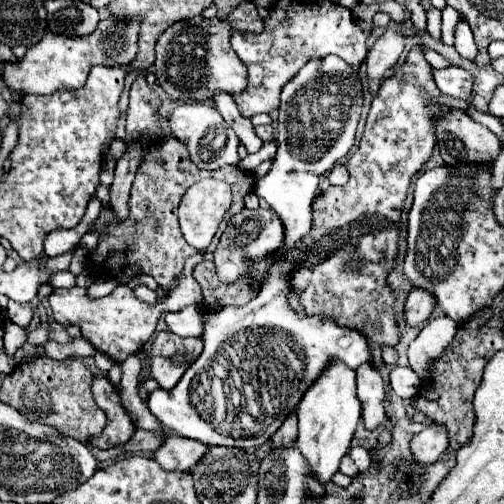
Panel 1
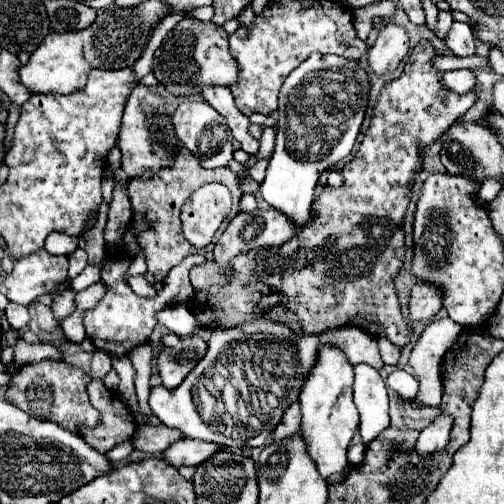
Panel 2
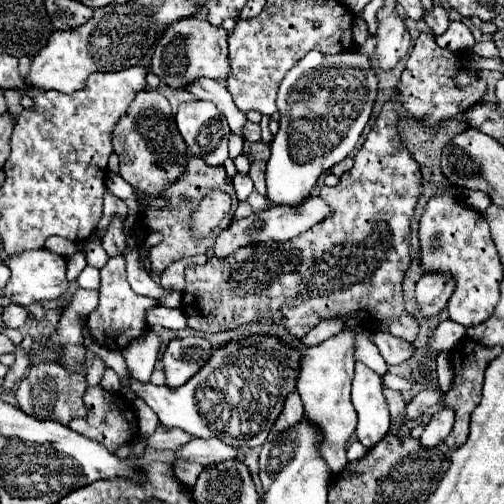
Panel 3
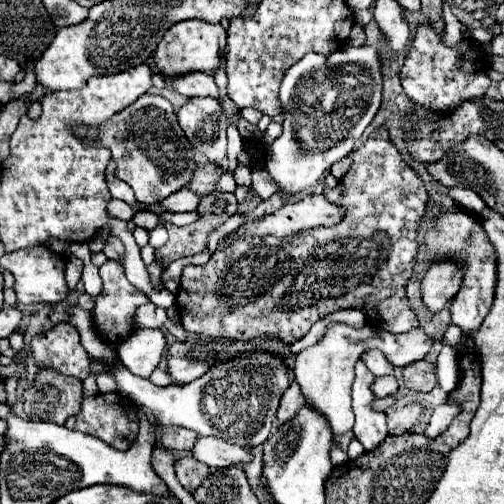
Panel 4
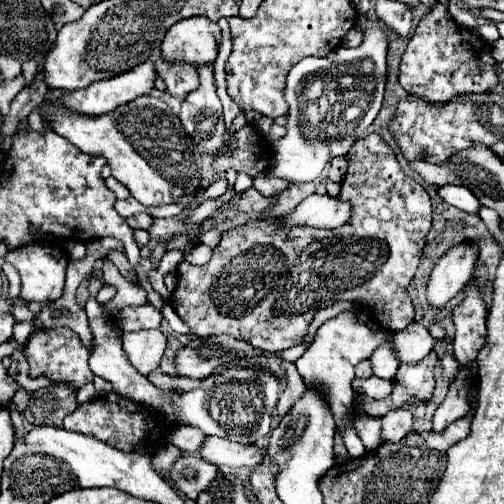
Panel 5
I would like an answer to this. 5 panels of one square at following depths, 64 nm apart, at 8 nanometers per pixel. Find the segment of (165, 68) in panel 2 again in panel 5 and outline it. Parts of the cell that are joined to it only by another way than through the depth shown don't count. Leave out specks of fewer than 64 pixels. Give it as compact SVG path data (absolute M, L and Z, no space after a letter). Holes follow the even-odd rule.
M186 18L174 24L162 40L162 56L170 62L188 62L194 66L212 64L220 46L220 28L204 18Z

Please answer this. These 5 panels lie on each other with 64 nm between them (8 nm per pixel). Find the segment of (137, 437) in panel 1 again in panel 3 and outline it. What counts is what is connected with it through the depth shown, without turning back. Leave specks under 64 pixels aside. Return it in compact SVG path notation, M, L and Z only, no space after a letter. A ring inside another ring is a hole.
M158 426L156 432L148 440L148 448L158 448L158 450L176 450L184 446L192 436L180 428L164 428Z

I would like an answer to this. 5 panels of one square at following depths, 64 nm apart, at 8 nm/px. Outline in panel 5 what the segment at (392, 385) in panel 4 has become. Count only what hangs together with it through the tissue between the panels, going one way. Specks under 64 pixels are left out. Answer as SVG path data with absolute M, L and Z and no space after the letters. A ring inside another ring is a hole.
M372 376L372 378L366 378L366 380L354 378L352 390L354 392L362 392L364 396L370 396L370 398L384 398L392 390L392 382L390 380L382 380L378 376Z

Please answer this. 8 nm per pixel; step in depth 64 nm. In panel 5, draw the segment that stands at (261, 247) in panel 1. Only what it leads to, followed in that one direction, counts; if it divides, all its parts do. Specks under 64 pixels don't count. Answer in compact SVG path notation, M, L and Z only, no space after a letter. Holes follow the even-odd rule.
M312 194L304 202L298 204L294 212L290 212L282 224L292 226L292 224L306 224L314 228L340 228L348 222L350 218L350 204L338 198L332 198L328 194Z

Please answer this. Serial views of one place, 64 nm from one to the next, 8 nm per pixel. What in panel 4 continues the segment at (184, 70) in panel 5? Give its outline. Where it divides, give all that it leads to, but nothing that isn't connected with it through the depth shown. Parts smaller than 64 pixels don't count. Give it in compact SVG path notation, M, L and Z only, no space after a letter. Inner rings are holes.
M192 72L192 76L180 76L180 80L168 80L166 82L182 96L192 98L192 96L214 96L218 98L218 88L216 82L210 74L204 72Z

